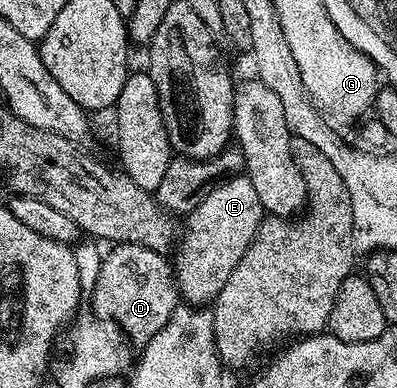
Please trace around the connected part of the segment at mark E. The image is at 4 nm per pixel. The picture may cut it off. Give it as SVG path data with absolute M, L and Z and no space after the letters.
M247 174L234 177L218 185L186 217L182 234L174 248L174 274L176 285L183 302L189 305L208 305L220 296L222 285L232 279L232 270L242 253L250 249L254 233L258 233L260 223L266 218L258 192L248 180Z

